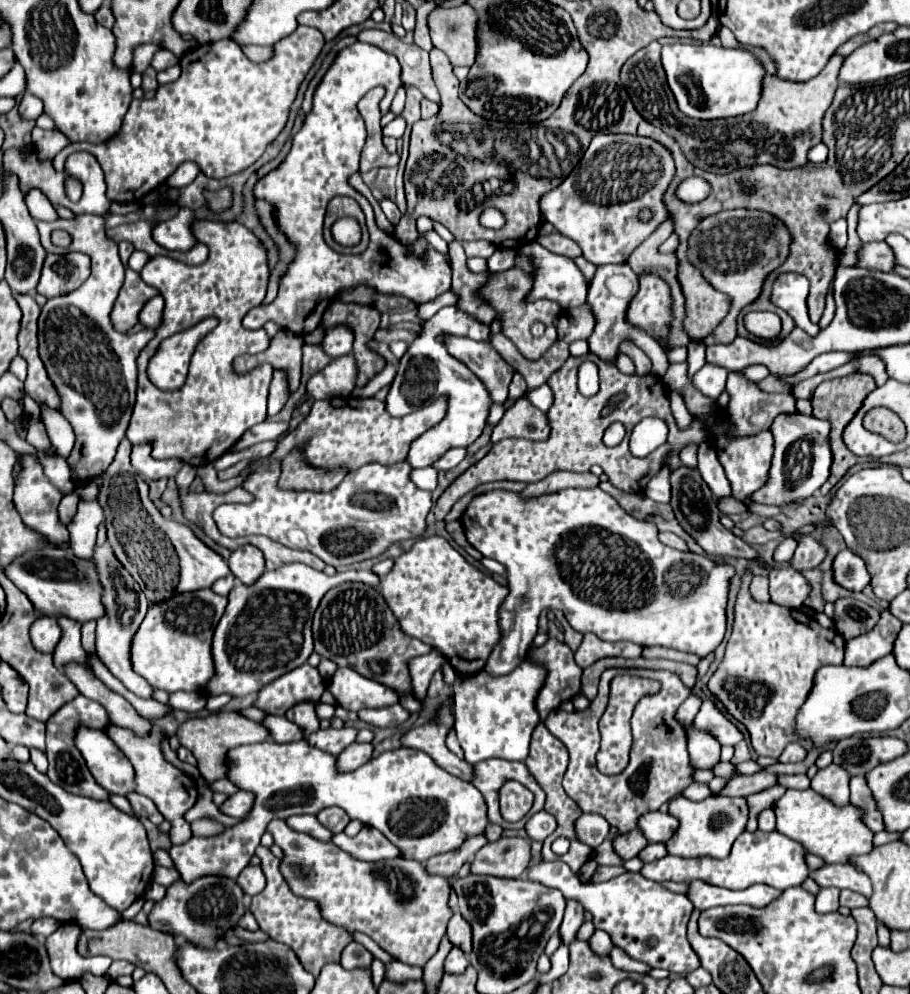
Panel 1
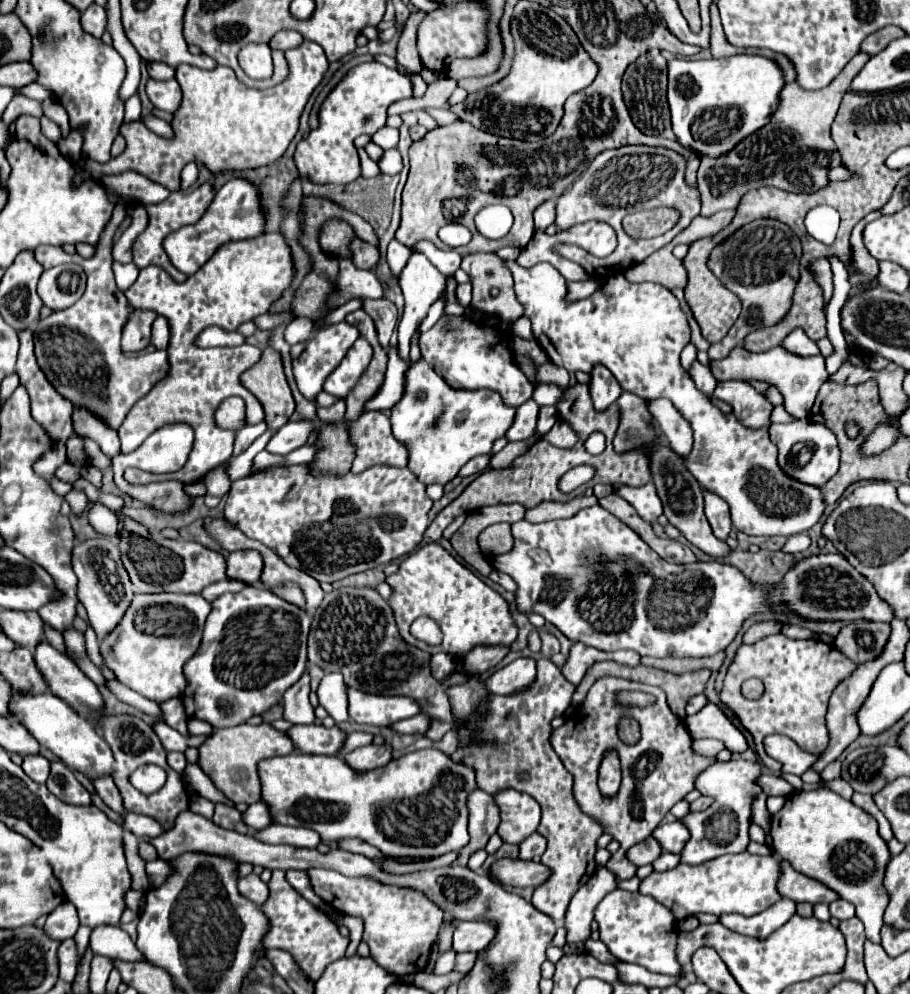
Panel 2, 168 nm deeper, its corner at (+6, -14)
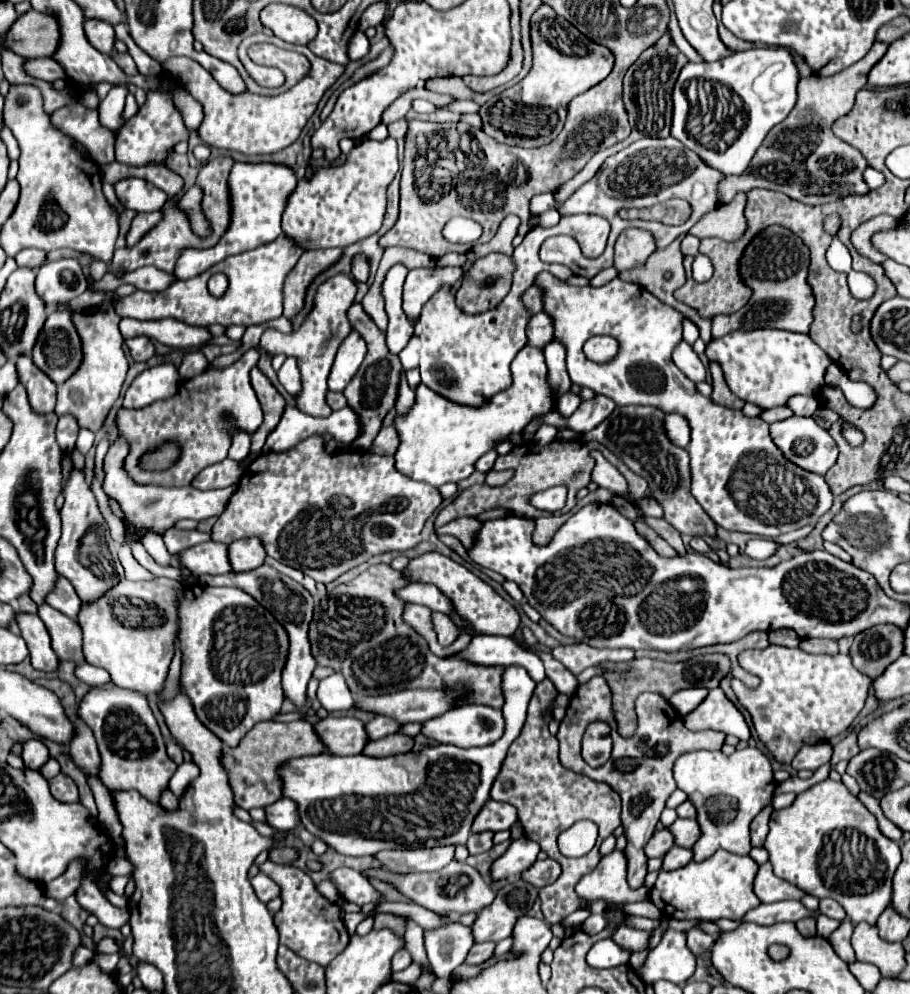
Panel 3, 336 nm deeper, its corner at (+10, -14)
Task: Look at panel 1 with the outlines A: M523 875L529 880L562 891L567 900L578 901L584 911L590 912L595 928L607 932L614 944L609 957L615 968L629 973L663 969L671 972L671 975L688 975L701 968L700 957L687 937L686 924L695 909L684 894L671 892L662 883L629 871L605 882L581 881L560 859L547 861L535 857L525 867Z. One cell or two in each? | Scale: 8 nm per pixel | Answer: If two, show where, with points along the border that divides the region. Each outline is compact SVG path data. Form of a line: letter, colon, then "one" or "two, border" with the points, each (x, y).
A: two, border (614, 947), (622, 949), (650, 968)

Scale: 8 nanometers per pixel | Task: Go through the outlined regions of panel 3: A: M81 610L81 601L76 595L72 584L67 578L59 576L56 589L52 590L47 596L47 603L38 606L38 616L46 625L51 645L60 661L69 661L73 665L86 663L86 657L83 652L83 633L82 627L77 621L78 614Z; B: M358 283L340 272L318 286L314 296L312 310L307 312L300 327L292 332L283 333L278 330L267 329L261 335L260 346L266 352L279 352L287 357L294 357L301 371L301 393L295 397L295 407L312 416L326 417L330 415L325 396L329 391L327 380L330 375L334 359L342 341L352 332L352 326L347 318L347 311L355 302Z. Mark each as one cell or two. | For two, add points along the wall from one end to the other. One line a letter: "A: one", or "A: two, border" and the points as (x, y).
A: two, border (47, 602), (69, 617), (76, 619)
B: one

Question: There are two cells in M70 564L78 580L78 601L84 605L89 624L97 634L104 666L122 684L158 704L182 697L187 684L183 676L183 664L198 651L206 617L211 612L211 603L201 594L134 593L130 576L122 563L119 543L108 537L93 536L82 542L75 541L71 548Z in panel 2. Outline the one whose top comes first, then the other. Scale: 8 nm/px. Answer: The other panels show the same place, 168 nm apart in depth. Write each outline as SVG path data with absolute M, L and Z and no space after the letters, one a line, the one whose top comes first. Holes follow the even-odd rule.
M93 536L82 542L75 541L71 548L71 567L77 576L77 598L84 605L88 614L89 624L97 634L99 641L103 640L122 620L131 597L134 596L133 584L122 563L119 543L108 537Z
M134 593L126 612L123 612L122 620L119 620L119 624L110 631L109 635L99 641L104 666L112 671L122 684L148 700L161 704L169 699L179 699L187 684L183 676L183 664L198 651L206 617L210 612L211 603L201 594Z

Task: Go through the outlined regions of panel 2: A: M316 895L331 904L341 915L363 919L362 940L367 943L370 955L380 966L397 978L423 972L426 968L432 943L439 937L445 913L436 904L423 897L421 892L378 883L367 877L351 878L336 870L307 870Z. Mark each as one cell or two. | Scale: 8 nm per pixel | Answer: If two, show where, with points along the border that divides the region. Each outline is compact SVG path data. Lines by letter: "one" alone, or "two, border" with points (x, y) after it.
A: one

